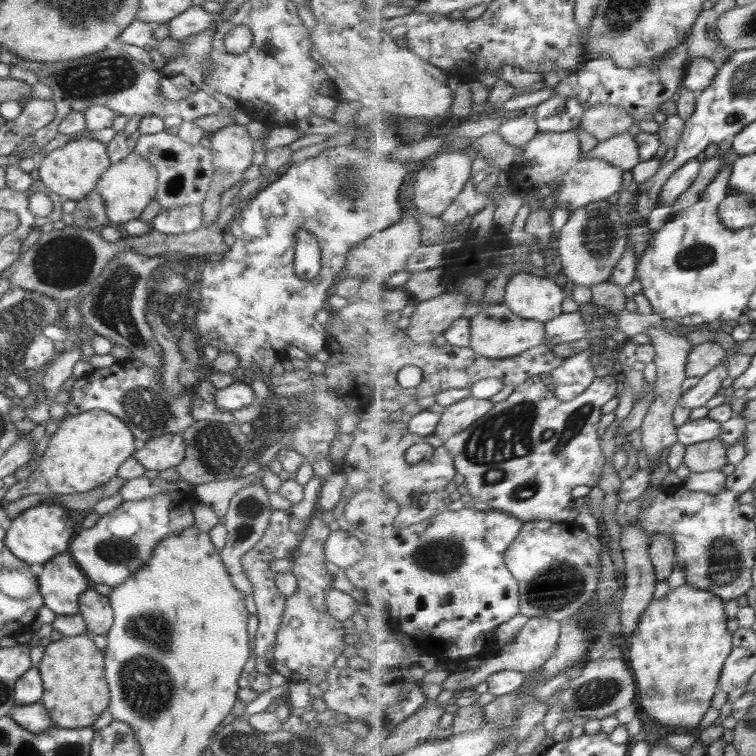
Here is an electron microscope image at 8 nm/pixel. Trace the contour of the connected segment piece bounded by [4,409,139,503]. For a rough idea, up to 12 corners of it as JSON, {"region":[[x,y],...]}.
{"region":[[102,410],[64,418],[4,499],[92,490],[138,443]]}

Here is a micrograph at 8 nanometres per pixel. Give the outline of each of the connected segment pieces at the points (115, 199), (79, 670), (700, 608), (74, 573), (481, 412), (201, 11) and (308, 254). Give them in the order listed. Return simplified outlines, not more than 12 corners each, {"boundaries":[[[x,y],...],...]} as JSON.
{"boundaries":[[[134,150],[95,191],[110,224],[138,219],[156,197],[158,171]],[[90,634],[45,646],[41,703],[60,728],[108,708]],[[717,594],[655,598],[627,652],[638,705],[698,727],[734,650]],[[68,553],[45,562],[37,579],[56,615],[79,613],[88,580]],[[471,397],[445,408],[435,435],[454,438],[495,406]],[[192,6],[167,22],[169,36],[182,40],[227,19]],[[299,228],[295,238],[295,273],[310,280],[321,269],[313,234]]]}

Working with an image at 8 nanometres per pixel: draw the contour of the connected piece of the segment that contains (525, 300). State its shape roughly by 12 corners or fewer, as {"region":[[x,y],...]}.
{"region":[[518,273],[504,300],[522,318],[552,321],[567,295],[553,279]]}

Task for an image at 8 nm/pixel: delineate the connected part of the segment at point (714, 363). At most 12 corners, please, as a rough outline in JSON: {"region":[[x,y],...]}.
{"region":[[708,341],[694,347],[687,374],[701,378],[727,358],[722,344]]}

